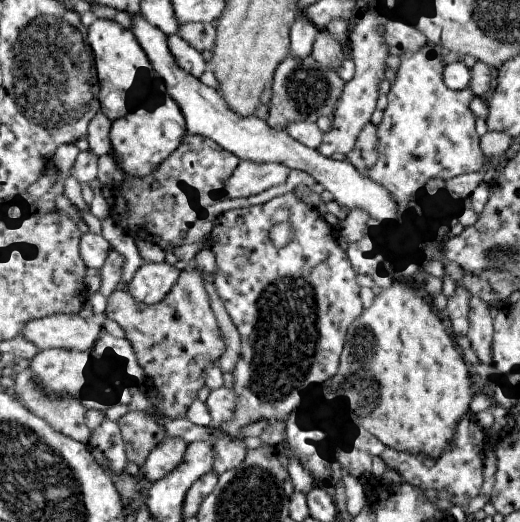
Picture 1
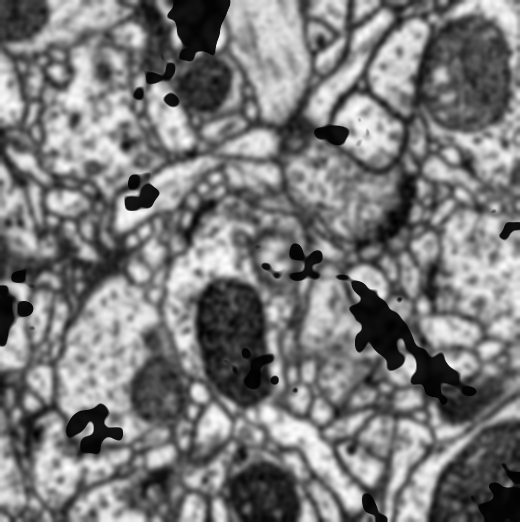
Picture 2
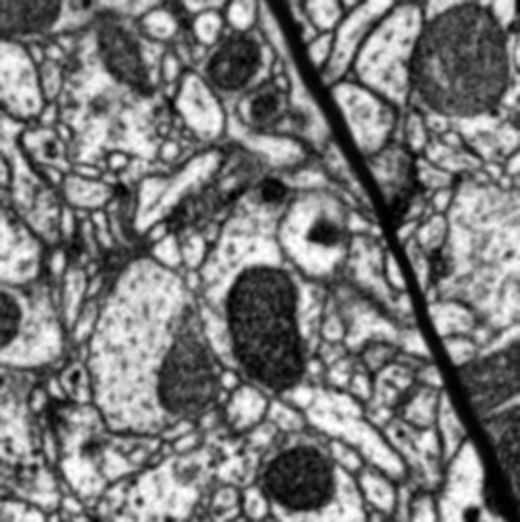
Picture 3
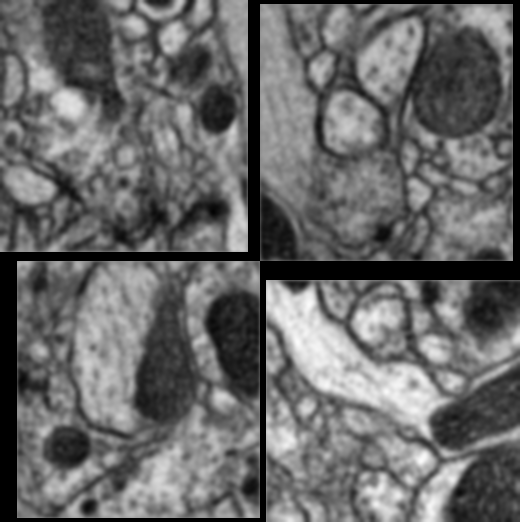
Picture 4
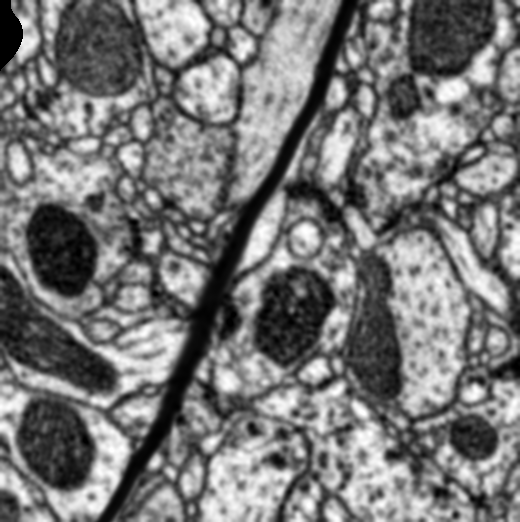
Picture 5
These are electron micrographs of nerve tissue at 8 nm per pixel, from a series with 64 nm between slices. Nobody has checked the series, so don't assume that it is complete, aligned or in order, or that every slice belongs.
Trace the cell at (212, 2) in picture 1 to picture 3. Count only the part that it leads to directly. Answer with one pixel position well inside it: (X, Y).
(322, 3)

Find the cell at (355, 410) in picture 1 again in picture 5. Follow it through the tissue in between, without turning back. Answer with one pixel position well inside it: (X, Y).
(407, 342)

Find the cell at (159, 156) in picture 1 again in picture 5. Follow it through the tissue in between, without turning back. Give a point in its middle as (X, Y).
(208, 92)

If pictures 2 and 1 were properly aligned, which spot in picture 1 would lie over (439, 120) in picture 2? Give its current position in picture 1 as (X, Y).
(80, 120)

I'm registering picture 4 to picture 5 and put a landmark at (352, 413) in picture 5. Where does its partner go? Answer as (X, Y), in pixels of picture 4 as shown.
(183, 434)

